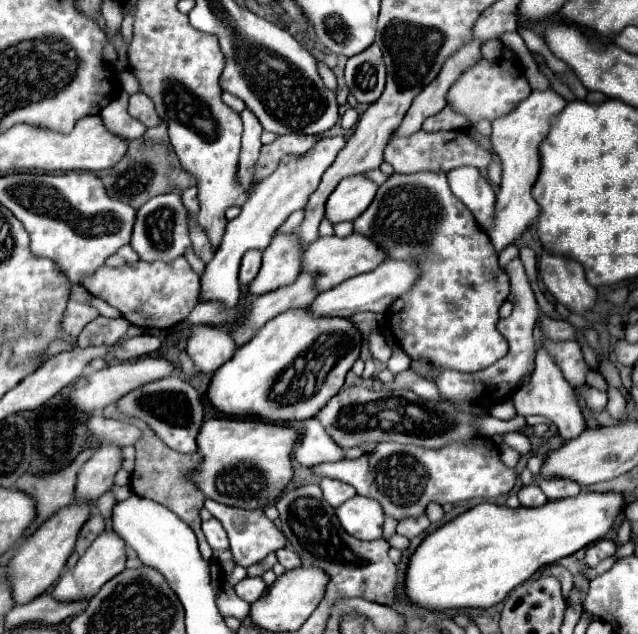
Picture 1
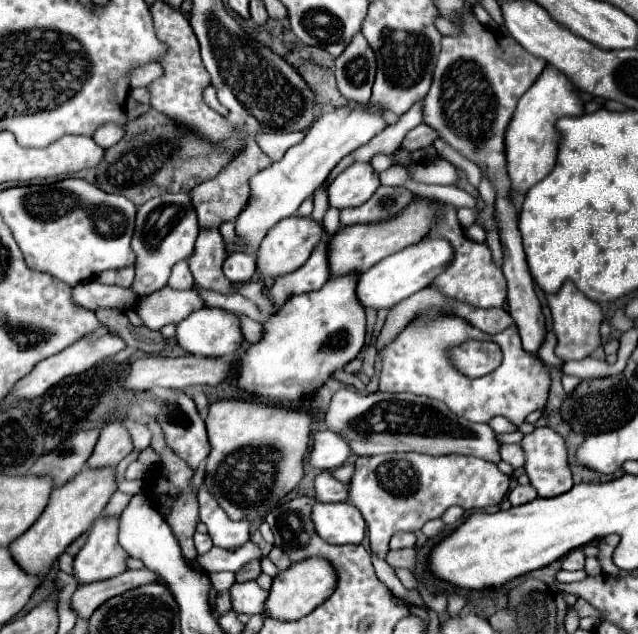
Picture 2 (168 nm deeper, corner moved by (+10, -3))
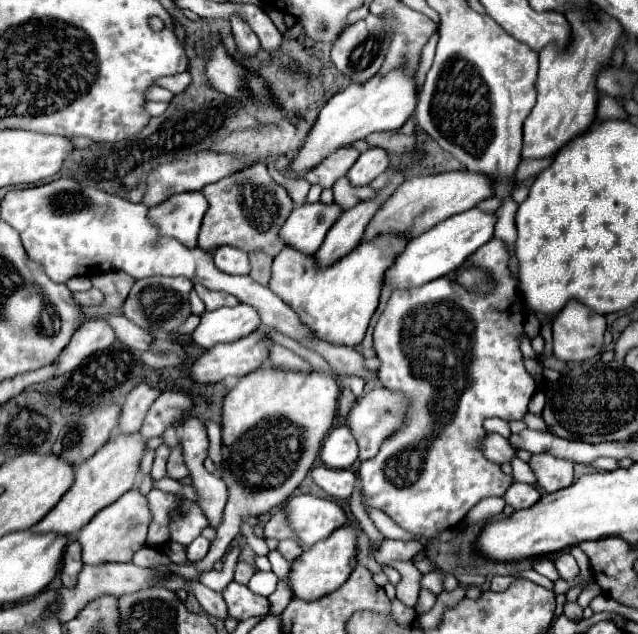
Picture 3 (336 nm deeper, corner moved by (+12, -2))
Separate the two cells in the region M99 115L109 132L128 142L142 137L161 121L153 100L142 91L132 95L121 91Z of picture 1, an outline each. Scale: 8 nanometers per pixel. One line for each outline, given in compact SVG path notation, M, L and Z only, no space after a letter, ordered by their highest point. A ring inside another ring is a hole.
M121 91L99 114L109 132L128 142L142 137L148 131L144 124L129 115L129 96Z
M138 91L129 96L128 112L129 115L139 120L148 129L160 124L160 117L156 113L154 102L148 95Z

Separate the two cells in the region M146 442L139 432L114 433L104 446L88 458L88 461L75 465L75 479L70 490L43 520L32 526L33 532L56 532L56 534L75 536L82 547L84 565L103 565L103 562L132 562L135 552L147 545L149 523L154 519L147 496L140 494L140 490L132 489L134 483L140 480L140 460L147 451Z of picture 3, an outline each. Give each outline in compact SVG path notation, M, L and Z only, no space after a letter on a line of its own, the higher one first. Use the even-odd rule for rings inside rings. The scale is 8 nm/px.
M139 432L114 433L104 446L88 458L88 461L75 465L75 479L70 490L43 520L32 526L33 532L56 532L56 534L76 536L97 512L116 502L124 493L132 489L137 480L140 480L140 460L147 451L146 442Z
M130 489L116 502L97 512L92 520L85 524L75 538L82 547L84 565L103 565L103 562L132 562L135 552L147 545L149 523L153 522L154 513L150 510L147 496L140 490Z

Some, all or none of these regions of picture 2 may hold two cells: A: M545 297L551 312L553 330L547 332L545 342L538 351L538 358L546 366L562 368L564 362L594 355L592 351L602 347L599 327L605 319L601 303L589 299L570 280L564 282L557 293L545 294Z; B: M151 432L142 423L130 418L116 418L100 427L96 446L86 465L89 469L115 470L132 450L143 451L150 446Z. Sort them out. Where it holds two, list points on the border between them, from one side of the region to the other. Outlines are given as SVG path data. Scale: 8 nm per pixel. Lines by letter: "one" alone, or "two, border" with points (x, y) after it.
A: two, border (553, 330), (557, 339), (554, 350), (564, 361)
B: two, border (121, 419), (121, 425), (128, 432), (134, 449)

